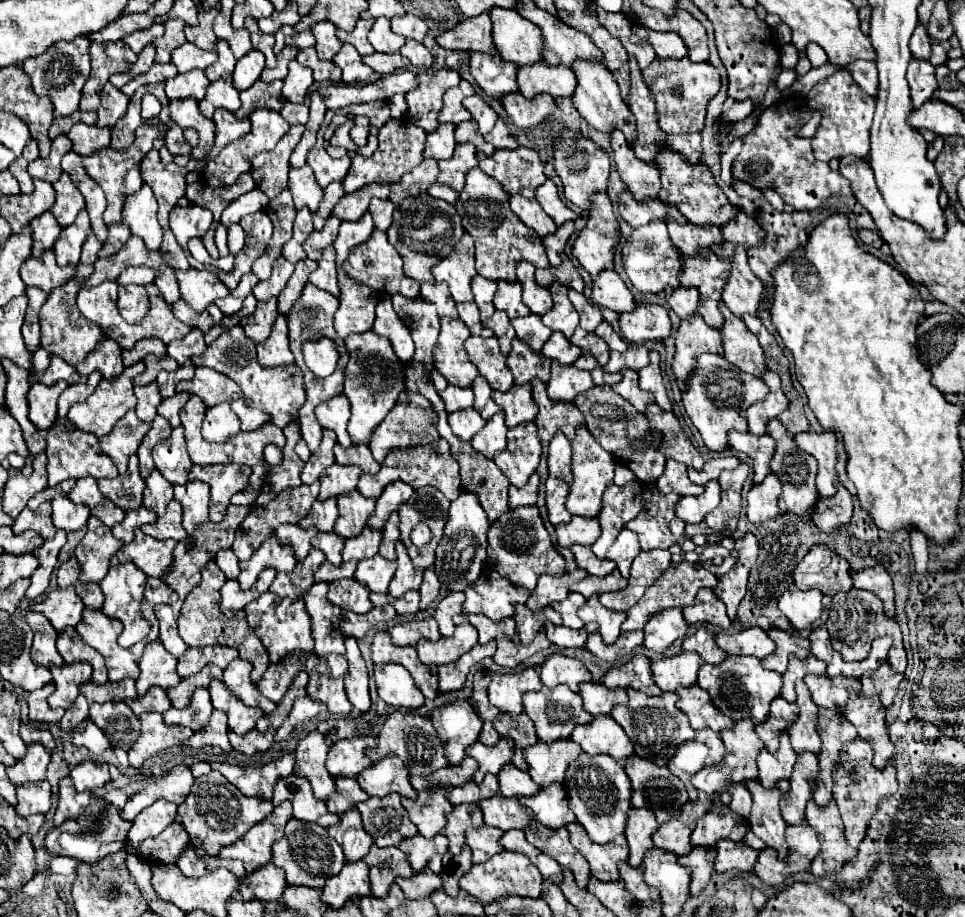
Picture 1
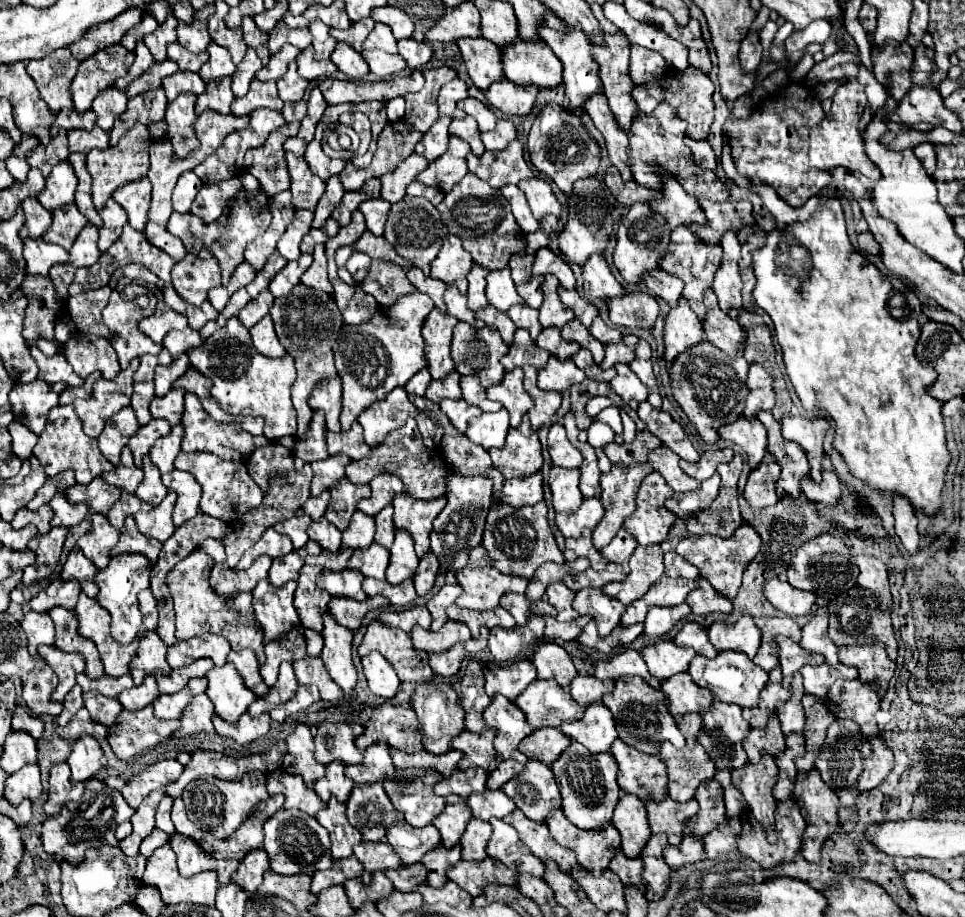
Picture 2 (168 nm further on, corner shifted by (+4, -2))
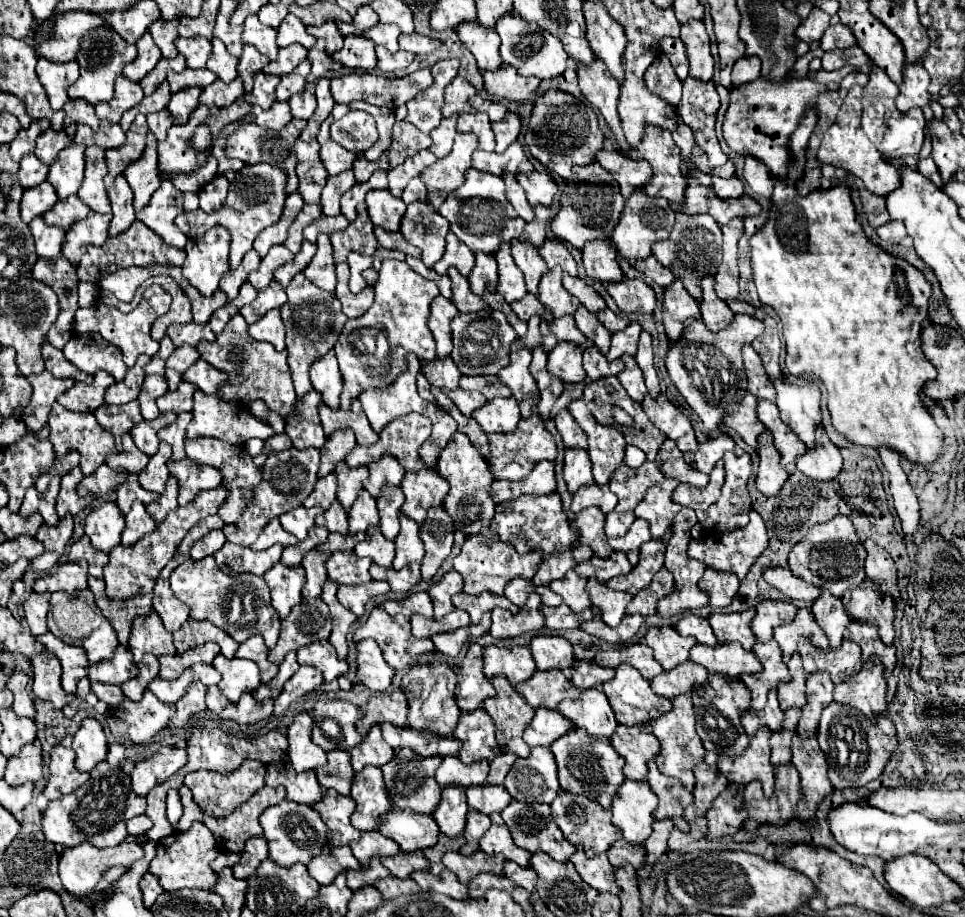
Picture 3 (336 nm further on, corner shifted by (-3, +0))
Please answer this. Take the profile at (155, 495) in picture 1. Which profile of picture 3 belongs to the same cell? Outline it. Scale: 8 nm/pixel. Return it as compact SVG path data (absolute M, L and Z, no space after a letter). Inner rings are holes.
M163 441L159 443L159 451L151 457L147 467L139 473L139 483L141 487L153 491L153 493L163 493L165 491L165 481L169 477L167 461L171 459L171 449Z

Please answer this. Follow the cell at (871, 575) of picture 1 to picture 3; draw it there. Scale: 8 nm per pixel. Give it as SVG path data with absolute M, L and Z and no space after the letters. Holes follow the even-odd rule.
M865 541L865 549L867 549L867 559L865 559L867 577L873 583L877 583L883 593L889 593L891 597L897 599L899 597L897 569L891 555L873 541Z

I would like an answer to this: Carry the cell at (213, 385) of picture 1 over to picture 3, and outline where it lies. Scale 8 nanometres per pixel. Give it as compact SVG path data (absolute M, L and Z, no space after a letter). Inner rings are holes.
M199 359L197 363L193 363L185 371L183 379L189 381L189 383L193 383L193 385L197 385L207 395L217 395L219 393L219 387L229 381L229 375L225 371L219 371L213 365L205 363L203 359Z

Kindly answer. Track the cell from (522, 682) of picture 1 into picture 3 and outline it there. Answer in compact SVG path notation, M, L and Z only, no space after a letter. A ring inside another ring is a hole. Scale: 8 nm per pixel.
M489 645L483 649L485 675L491 679L493 675L503 675L509 683L521 683L535 673L535 661L527 647L497 647Z

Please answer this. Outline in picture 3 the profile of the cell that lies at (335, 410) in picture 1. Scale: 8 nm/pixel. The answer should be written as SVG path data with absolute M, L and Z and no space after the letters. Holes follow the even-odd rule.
M331 349L327 355L315 359L315 363L309 369L311 375L311 385L313 389L317 389L323 397L323 401L337 409L339 407L339 393L341 393L341 373L337 369L337 357L335 351Z

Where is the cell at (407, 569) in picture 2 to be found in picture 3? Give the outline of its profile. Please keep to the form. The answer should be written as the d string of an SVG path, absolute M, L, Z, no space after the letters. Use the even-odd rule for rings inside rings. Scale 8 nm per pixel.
M403 513L399 515L399 521L401 521L401 531L395 537L395 559L393 559L395 569L409 565L409 561L421 563L421 557L425 555L419 539L419 525Z

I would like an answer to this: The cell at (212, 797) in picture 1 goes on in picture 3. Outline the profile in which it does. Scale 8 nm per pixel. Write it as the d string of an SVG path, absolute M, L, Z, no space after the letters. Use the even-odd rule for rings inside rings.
M245 759L241 763L239 769L231 771L231 773L215 773L215 771L195 771L195 773L187 773L185 777L185 785L191 789L193 793L193 801L209 815L213 817L225 817L229 813L233 813L233 809L237 805L241 805L241 801L249 799L261 785L265 785L265 765L261 765L255 759Z

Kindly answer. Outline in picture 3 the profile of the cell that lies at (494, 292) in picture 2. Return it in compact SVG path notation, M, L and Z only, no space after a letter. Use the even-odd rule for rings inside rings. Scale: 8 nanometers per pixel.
M501 245L497 255L495 255L497 263L499 263L499 285L497 285L497 291L505 297L507 303L513 303L521 297L527 295L527 289L525 289L525 281L521 277L521 271L517 269L513 257L511 257L511 251L509 251L509 245Z

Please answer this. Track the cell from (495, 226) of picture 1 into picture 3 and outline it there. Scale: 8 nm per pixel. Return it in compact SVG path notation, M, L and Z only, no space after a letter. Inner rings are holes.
M469 169L465 173L465 183L447 197L447 201L439 209L439 215L449 221L451 231L471 251L483 251L491 255L497 253L501 243L511 243L513 239L521 239L525 227L525 221L517 217L517 213L505 199L503 179L493 173L483 173L477 169Z

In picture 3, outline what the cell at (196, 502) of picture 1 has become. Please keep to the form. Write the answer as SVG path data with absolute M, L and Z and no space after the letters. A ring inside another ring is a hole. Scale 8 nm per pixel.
M191 459L169 461L169 471L179 481L179 505L187 505L199 491L215 489L221 483L221 473L215 467L199 465Z

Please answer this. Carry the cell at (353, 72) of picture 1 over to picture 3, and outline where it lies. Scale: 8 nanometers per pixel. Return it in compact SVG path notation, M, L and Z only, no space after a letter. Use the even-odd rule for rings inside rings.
M347 35L341 51L333 53L333 59L343 63L349 69L371 71L375 67L375 51L373 41L363 35Z

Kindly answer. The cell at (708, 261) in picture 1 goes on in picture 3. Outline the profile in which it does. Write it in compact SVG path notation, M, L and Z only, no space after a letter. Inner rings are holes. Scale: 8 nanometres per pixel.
M675 213L675 225L665 241L655 241L651 247L657 261L673 271L685 285L685 289L699 301L701 277L713 275L721 263L721 229L711 215L685 215Z

